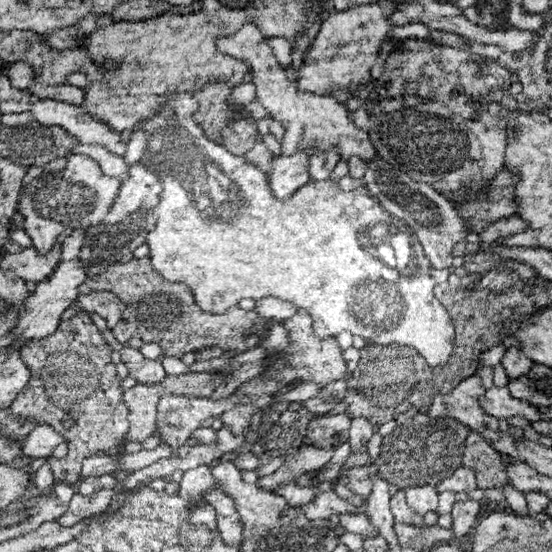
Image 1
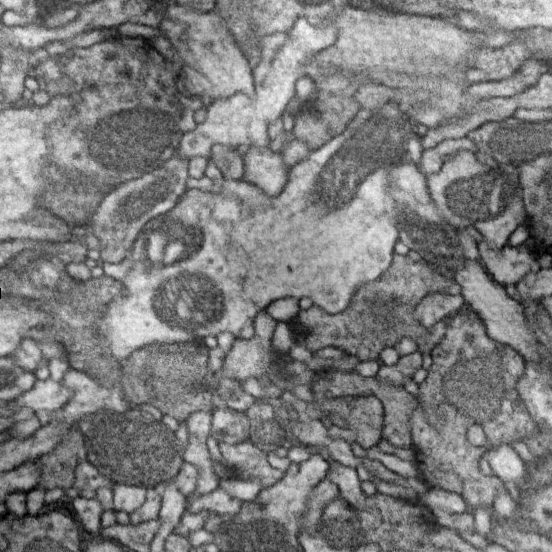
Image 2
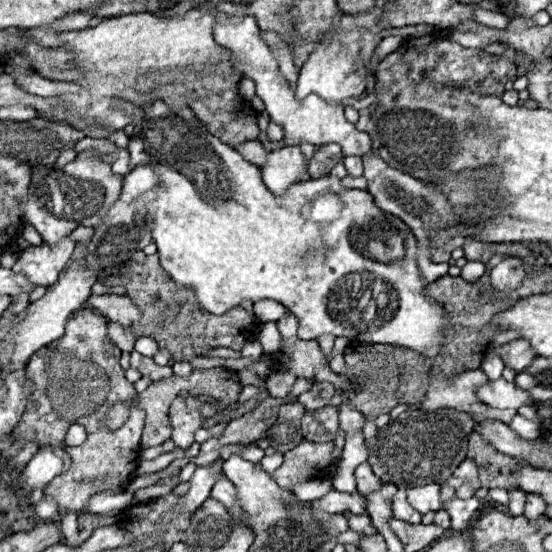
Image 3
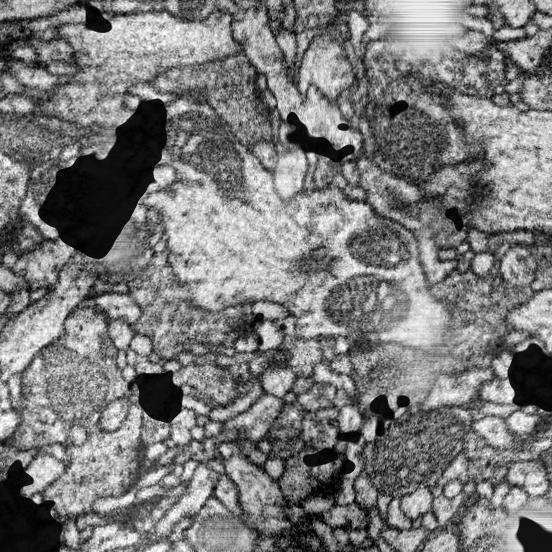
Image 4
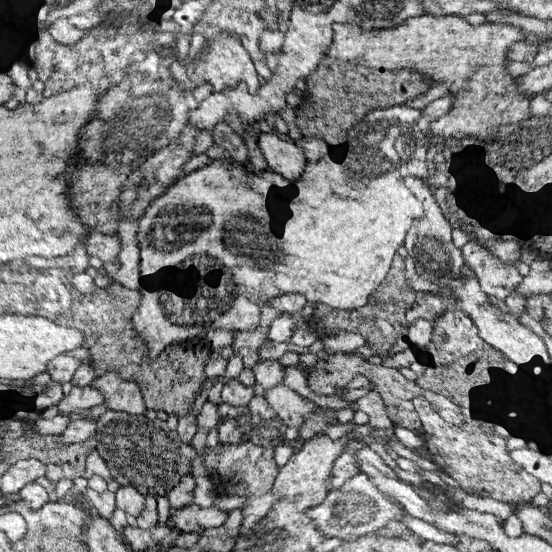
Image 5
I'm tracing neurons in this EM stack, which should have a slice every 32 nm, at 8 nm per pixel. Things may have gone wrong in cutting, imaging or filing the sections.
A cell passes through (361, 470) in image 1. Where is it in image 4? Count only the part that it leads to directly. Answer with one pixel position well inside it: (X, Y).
(366, 497)

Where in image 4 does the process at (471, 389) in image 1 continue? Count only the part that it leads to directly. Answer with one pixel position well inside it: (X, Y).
(461, 388)

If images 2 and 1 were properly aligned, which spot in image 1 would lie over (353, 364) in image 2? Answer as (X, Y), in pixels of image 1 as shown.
(188, 363)

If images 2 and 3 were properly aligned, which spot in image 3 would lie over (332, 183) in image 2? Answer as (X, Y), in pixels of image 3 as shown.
(219, 183)

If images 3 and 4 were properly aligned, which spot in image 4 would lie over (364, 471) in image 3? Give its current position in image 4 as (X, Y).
(362, 482)

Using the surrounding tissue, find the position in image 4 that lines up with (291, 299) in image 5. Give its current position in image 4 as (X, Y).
(267, 308)

